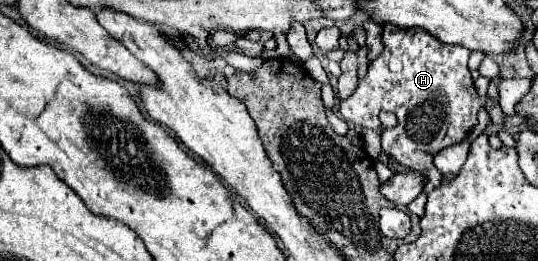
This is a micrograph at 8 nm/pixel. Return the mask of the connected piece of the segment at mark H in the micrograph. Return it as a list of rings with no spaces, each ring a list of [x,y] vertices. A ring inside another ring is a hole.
[[[386,23],[384,25],[384,51],[370,63],[368,73],[360,79],[354,95],[340,103],[340,113],[346,121],[362,125],[366,129],[380,131],[382,149],[398,163],[424,171],[430,184],[423,190],[429,194],[441,183],[442,175],[434,167],[432,159],[444,147],[462,141],[478,123],[478,109],[486,107],[492,123],[502,123],[504,113],[498,103],[488,97],[478,97],[474,81],[468,69],[470,51],[460,45],[446,45],[424,29],[404,29]],[[380,111],[396,115],[398,125],[386,129],[380,125]]]

